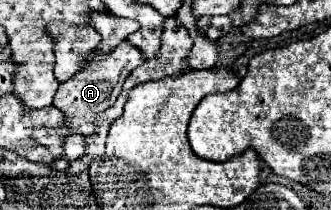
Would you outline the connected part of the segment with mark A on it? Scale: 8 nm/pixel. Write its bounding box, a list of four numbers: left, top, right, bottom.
[53,43,145,135]

